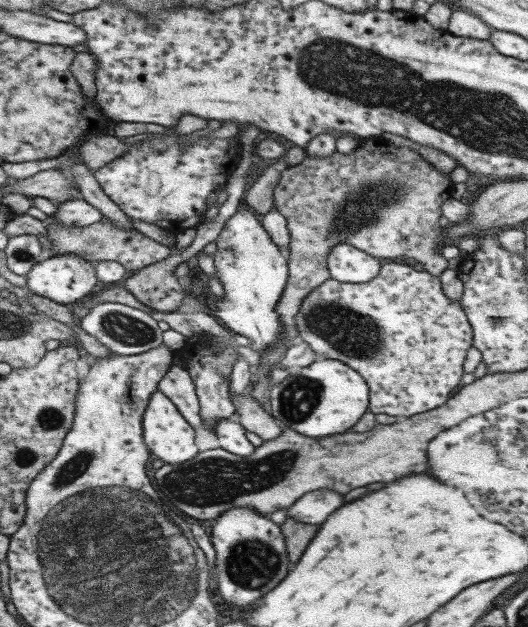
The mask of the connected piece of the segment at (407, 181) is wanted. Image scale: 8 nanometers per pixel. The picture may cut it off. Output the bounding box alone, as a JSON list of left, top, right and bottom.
[247,137,455,405]

